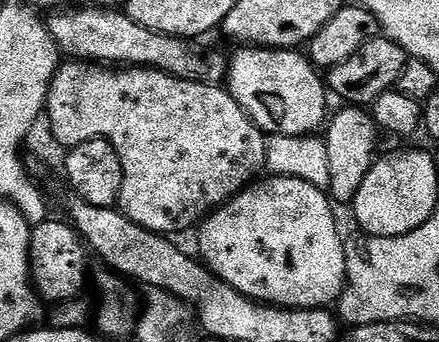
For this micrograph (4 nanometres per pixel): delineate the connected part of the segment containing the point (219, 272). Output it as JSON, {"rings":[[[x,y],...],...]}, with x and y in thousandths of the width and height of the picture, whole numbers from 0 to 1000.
{"rings":[[[626,515],[604,518],[604,532],[595,526],[576,529],[556,547],[535,579],[510,594],[499,614],[485,614],[472,637],[465,640],[453,664],[456,681],[456,731],[460,763],[494,813],[524,842],[533,842],[542,857],[558,860],[565,871],[576,871],[583,883],[606,883],[613,895],[658,895],[665,906],[679,901],[747,901],[772,874],[774,857],[784,848],[784,810],[788,807],[788,749],[784,746],[786,699],[774,696],[774,673],[765,664],[765,637],[756,629],[761,611],[759,594],[752,588],[749,570],[736,553],[729,556],[718,529],[679,526],[677,520],[633,520]]]}

